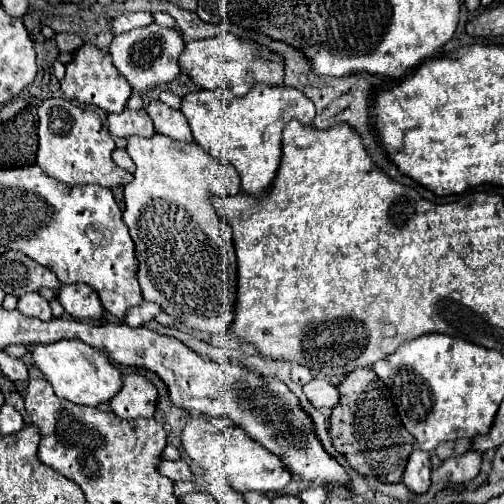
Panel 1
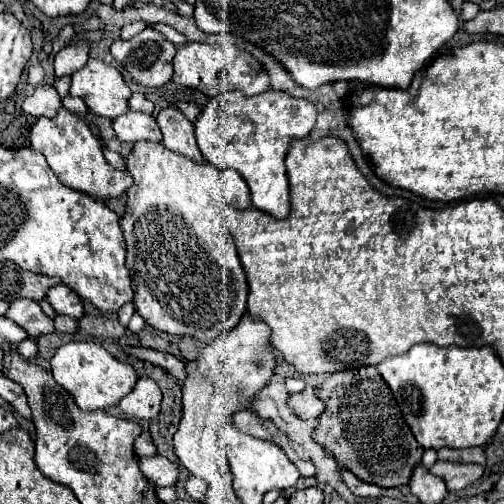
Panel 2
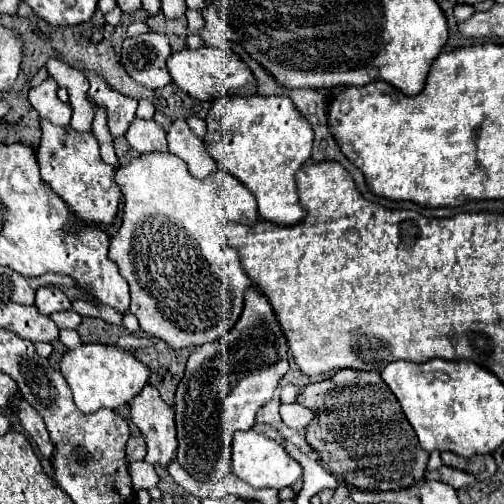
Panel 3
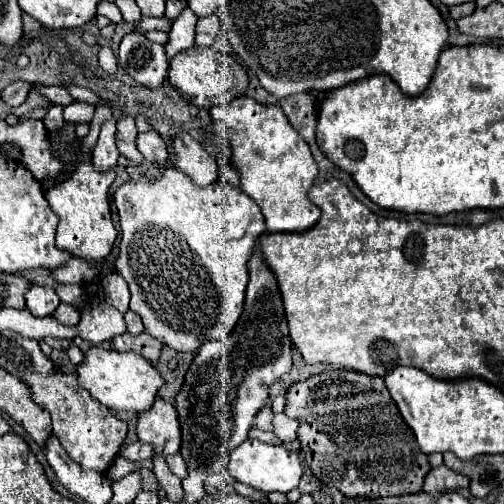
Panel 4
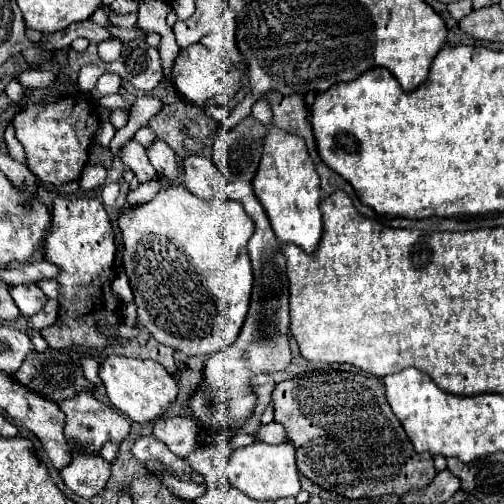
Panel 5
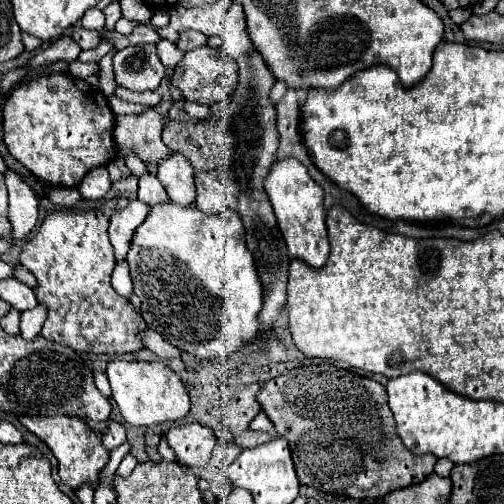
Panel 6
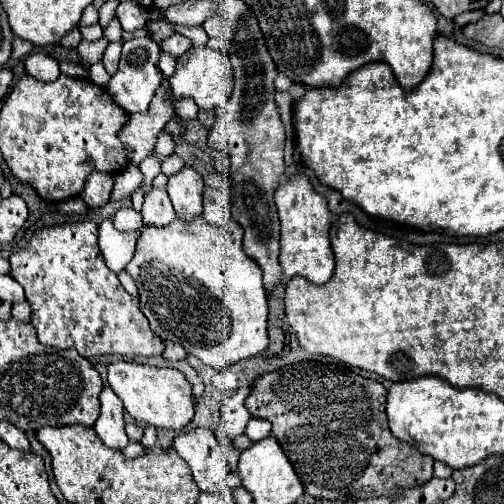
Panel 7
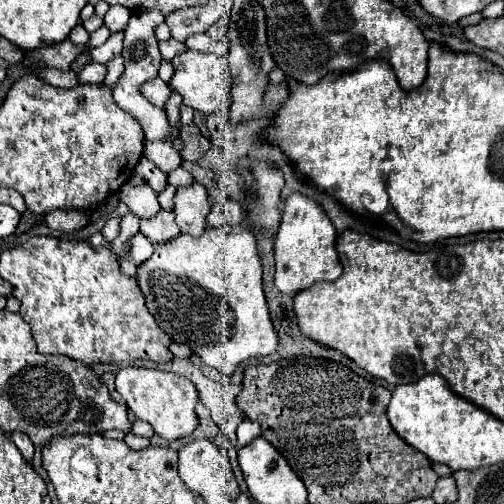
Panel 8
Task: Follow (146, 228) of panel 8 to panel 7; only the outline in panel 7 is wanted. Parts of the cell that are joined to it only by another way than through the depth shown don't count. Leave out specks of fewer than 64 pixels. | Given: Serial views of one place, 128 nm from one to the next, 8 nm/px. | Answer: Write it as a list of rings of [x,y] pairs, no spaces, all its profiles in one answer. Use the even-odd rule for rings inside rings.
[[[152,188],[152,192],[144,198],[142,222],[146,226],[166,226],[176,218],[172,202],[164,190]]]

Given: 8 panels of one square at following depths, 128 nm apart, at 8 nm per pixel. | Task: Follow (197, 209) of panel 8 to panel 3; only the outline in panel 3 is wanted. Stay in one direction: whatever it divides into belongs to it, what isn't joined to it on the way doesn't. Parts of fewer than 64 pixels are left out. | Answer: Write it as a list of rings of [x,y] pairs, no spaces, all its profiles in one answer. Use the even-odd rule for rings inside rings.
[[[134,120],[126,132],[126,140],[138,154],[168,152],[166,134],[154,120]]]

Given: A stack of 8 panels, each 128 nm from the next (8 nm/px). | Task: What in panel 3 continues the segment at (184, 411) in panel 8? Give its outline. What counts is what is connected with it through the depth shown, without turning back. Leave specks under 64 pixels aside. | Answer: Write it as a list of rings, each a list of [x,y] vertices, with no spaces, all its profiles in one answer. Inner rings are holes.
[[[80,344],[78,348],[66,352],[60,362],[60,372],[72,390],[76,406],[84,414],[92,414],[100,408],[118,410],[126,406],[142,392],[150,378],[150,368],[146,368],[146,364],[142,364],[132,352],[104,344]]]

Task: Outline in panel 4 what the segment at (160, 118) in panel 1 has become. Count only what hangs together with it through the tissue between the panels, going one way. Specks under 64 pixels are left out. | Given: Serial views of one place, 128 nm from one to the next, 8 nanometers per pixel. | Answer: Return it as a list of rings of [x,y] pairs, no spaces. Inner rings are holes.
[[[184,132],[184,136],[176,136],[174,150],[178,154],[176,166],[196,186],[208,186],[214,180],[218,180],[218,164],[216,164],[216,160],[188,132]]]

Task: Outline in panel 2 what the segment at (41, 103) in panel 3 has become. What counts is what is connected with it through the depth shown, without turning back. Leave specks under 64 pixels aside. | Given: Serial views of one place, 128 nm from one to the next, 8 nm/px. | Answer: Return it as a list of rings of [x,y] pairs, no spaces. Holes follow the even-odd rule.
[[[82,40],[74,46],[68,46],[60,50],[60,54],[54,60],[54,76],[72,76],[78,68],[82,68],[88,60],[88,50],[90,50],[90,40]],[[40,84],[36,91],[22,103],[23,111],[35,117],[54,118],[60,108],[62,108],[62,100],[54,84]]]

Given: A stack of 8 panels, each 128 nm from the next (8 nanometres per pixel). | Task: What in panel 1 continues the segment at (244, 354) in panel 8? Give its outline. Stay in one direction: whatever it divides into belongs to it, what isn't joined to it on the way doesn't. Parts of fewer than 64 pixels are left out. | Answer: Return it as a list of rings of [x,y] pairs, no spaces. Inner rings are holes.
[[[156,134],[152,138],[132,136],[128,138],[126,152],[134,160],[136,172],[134,180],[124,186],[124,224],[128,226],[128,232],[136,246],[136,274],[142,288],[142,298],[160,304],[166,314],[176,316],[180,324],[192,330],[200,330],[210,336],[228,332],[234,318],[238,266],[232,242],[232,228],[218,218],[210,202],[210,194],[220,198],[240,194],[242,188],[236,168],[212,160],[212,156],[208,156],[194,142],[176,142],[168,140],[162,134]]]

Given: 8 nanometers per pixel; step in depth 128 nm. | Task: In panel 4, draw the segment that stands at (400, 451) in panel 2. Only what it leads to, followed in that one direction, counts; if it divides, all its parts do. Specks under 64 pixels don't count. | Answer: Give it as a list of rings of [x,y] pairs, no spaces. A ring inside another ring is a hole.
[[[330,370],[310,376],[286,388],[284,414],[294,416],[300,422],[300,450],[312,474],[320,482],[338,488],[346,498],[380,498],[422,492],[424,478],[430,472],[428,456],[420,452],[412,430],[400,416],[382,378],[354,370]]]

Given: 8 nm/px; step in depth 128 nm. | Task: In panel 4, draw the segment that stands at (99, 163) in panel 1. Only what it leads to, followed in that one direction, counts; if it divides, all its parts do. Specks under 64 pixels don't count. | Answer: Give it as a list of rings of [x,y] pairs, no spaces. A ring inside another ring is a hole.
[[[108,102],[96,104],[94,122],[90,126],[90,134],[82,140],[78,164],[72,170],[72,178],[64,178],[62,182],[58,182],[54,188],[50,188],[46,192],[46,200],[48,200],[50,208],[60,218],[58,232],[56,232],[56,248],[72,254],[74,258],[84,258],[84,260],[90,260],[94,264],[102,262],[110,254],[114,240],[116,240],[116,228],[112,224],[110,204],[108,204],[108,188],[114,182],[116,172],[113,169],[108,170],[108,172],[96,172],[92,168],[92,162],[90,162],[90,152],[98,140],[100,126],[108,118],[110,118]],[[52,106],[50,112],[48,112],[46,118],[44,118],[44,124],[46,124],[46,128],[50,128],[50,130],[60,128],[60,126],[64,124],[64,118],[62,118],[62,106]]]

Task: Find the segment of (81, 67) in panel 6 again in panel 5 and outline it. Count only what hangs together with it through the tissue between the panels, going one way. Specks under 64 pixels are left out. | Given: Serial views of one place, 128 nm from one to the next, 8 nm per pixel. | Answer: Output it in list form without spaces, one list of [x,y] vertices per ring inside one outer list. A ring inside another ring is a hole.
[[[106,72],[106,74],[100,76],[98,86],[90,92],[90,96],[92,96],[92,100],[98,104],[98,100],[100,100],[102,94],[118,94],[120,88],[122,88],[122,80],[120,80],[120,76],[118,76],[118,74],[110,74],[110,72]]]

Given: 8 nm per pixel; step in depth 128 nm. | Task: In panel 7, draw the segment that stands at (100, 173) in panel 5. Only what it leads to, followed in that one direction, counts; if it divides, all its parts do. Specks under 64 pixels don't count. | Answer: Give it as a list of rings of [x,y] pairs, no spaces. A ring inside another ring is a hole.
[[[94,172],[94,174],[88,178],[86,188],[84,188],[84,192],[82,192],[80,198],[88,204],[90,210],[102,208],[102,206],[108,204],[108,200],[110,200],[112,186],[114,186],[114,176]]]

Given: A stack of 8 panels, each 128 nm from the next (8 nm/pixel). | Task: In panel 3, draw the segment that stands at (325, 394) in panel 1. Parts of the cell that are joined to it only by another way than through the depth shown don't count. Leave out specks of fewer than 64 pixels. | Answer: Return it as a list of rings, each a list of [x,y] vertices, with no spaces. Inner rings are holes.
[[[284,404],[280,406],[282,422],[292,430],[304,430],[312,420],[312,410],[304,408],[302,404]]]

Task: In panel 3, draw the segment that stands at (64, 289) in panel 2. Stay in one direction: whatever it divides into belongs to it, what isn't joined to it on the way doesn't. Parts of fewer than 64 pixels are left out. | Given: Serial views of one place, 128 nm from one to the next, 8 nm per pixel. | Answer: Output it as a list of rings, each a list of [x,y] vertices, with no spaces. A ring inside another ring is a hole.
[[[42,286],[42,288],[36,290],[34,306],[38,308],[40,314],[50,316],[52,312],[70,310],[70,300],[66,298],[66,294],[60,288],[56,288],[56,286]]]

